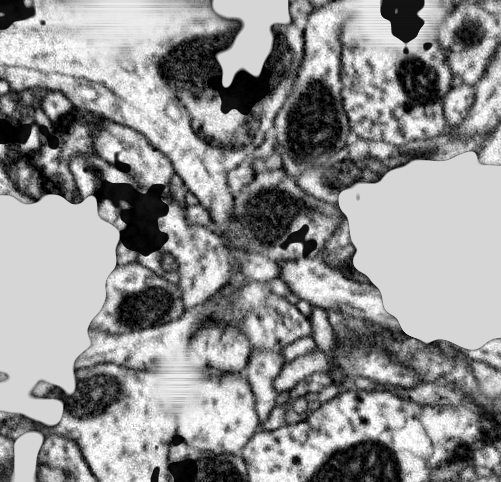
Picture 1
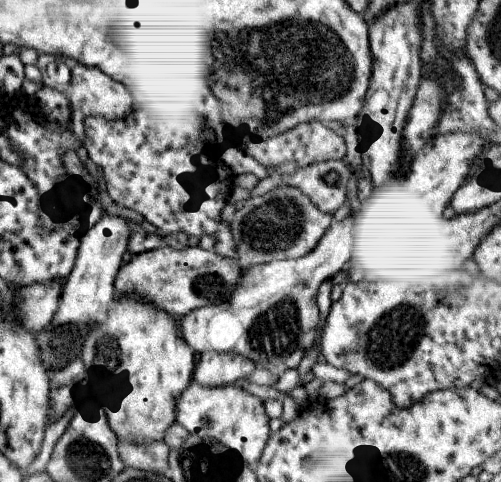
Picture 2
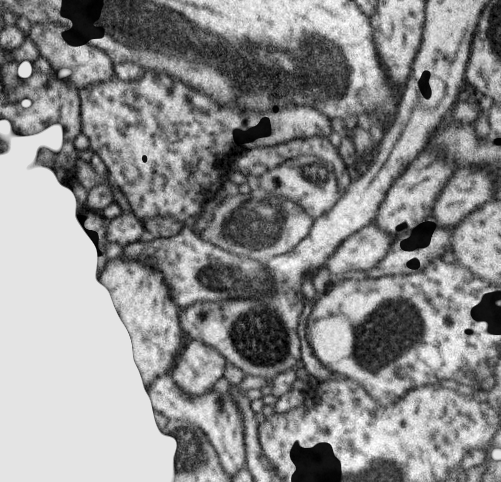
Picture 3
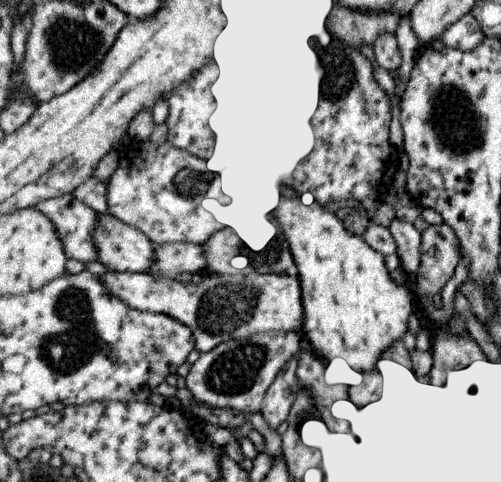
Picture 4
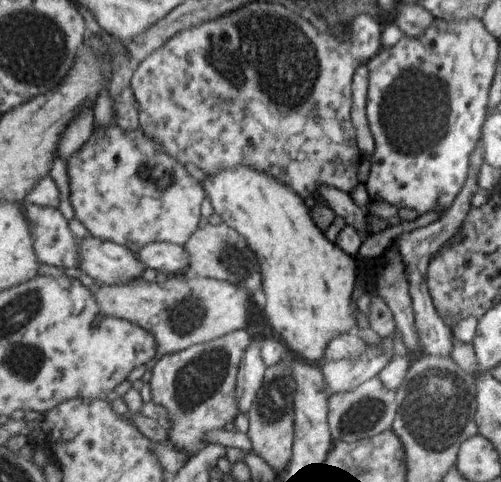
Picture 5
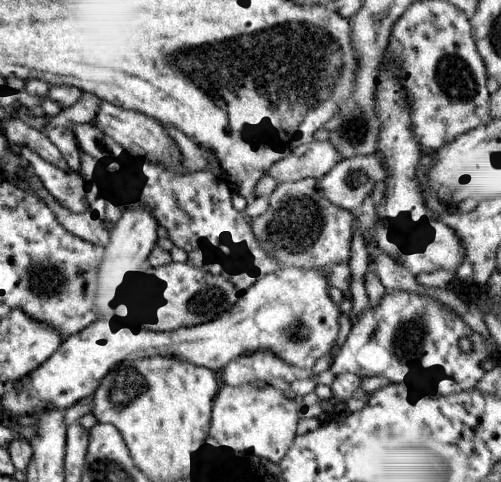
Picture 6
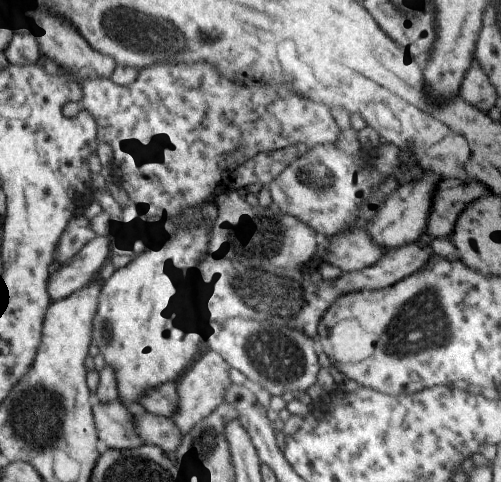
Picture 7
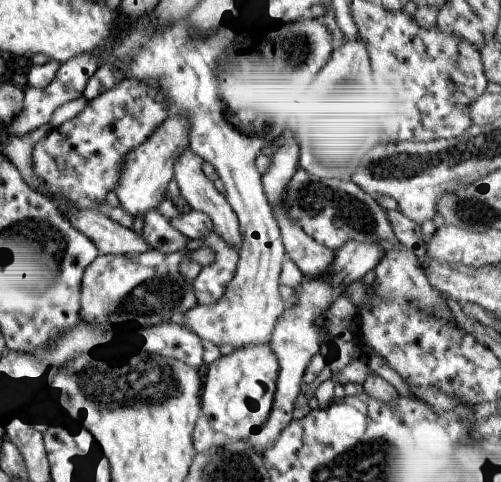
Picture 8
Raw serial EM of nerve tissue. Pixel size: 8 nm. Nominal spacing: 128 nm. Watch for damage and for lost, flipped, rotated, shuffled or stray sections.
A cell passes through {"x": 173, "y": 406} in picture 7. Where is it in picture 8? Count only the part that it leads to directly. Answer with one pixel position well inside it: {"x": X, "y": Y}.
{"x": 238, "y": 391}

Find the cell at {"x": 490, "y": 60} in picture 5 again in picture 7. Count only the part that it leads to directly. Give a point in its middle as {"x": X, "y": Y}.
{"x": 41, "y": 157}

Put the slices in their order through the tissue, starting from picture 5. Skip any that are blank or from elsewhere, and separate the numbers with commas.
5, 4, 7, 3, 2, 6, 1, 8

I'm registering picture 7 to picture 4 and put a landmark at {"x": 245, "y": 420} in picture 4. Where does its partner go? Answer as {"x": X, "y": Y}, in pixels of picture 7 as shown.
{"x": 272, "y": 413}

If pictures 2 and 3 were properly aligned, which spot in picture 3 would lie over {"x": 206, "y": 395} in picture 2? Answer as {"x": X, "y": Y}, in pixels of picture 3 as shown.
{"x": 190, "y": 385}

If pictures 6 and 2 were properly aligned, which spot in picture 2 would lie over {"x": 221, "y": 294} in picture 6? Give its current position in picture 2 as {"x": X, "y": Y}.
{"x": 205, "y": 281}

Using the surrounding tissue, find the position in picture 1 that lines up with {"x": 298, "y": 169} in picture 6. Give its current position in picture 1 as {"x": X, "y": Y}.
{"x": 259, "y": 169}

